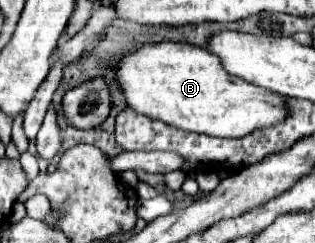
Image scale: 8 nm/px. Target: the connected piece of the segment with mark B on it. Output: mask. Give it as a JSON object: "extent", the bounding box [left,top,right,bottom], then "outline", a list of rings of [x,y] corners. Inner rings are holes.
{"extent":[118,41,288,137],"outline":[[[164,41],[158,45],[144,45],[138,51],[126,55],[118,67],[118,81],[124,89],[130,109],[148,115],[150,119],[160,119],[168,125],[174,125],[184,131],[204,133],[212,137],[246,137],[258,129],[266,129],[270,125],[278,125],[286,119],[288,109],[282,95],[246,83],[244,79],[230,75],[220,59],[212,55],[208,49],[190,45],[190,43],[172,43]]]}

